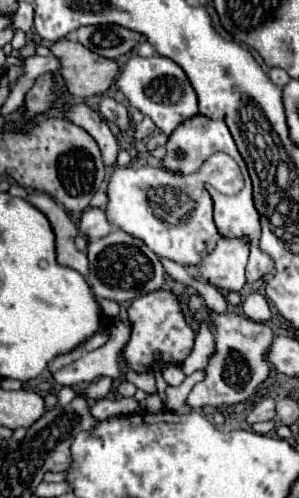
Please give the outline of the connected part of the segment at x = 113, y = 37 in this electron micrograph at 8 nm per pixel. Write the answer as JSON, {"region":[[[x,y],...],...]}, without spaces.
{"region":[[[117,24],[83,26],[77,30],[77,40],[91,52],[105,58],[119,58],[131,52],[141,42],[141,38],[143,36],[139,32],[121,28]]]}

